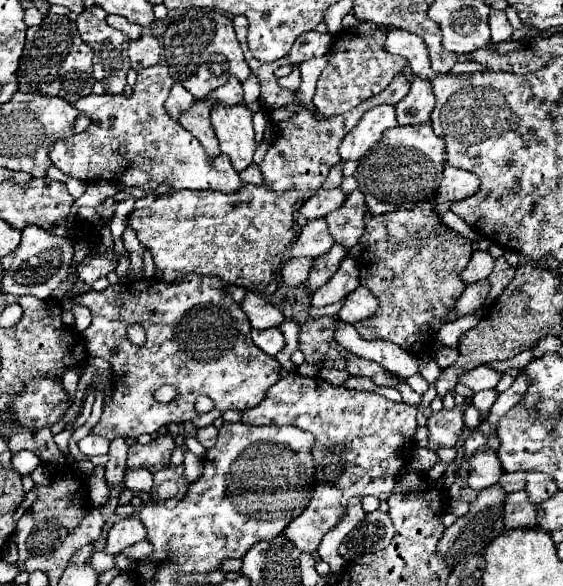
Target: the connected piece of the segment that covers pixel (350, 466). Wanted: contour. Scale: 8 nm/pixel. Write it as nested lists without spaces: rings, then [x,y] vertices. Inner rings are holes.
[[[298,372],[270,386],[260,406],[242,411],[244,424],[292,424],[316,436],[316,446],[312,448],[316,462],[314,496],[308,508],[284,528],[284,536],[288,536],[298,550],[316,552],[322,536],[346,514],[352,496],[372,494],[380,500],[390,498],[396,476],[402,466],[410,462],[414,450],[414,434],[418,428],[416,412],[416,406],[390,402],[376,392],[332,386],[322,378],[304,378]]]

